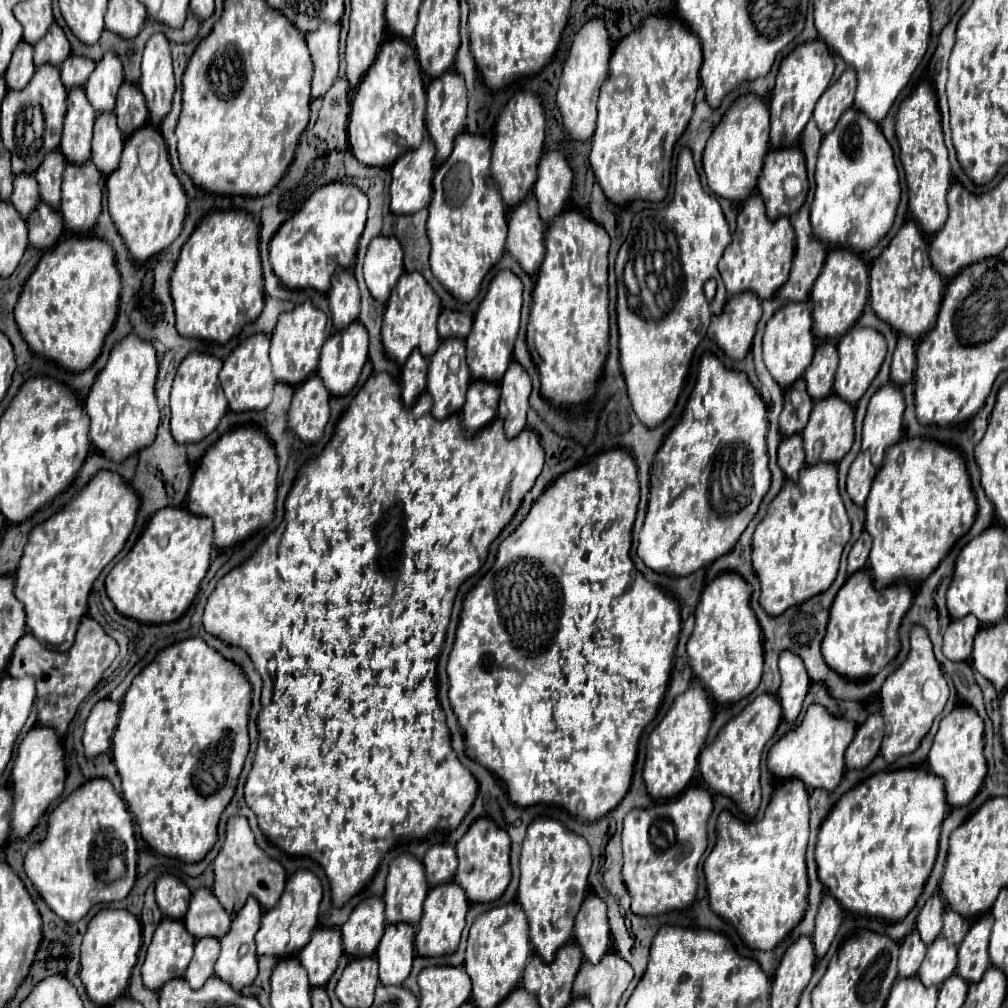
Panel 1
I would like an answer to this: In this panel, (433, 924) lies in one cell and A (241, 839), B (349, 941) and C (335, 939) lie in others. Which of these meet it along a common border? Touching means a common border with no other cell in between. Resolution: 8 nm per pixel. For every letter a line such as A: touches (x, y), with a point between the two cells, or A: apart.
A: apart
B: apart
C: apart

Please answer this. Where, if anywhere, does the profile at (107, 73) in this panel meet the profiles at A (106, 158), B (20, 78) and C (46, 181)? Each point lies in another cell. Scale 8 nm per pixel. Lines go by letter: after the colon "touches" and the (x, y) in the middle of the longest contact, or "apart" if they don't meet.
A: touches (105, 112)
B: apart
C: apart

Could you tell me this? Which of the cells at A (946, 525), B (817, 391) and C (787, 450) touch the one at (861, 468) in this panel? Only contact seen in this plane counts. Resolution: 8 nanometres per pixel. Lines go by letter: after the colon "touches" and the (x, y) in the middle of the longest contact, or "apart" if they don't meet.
A: touches (871, 487)
B: apart
C: apart

